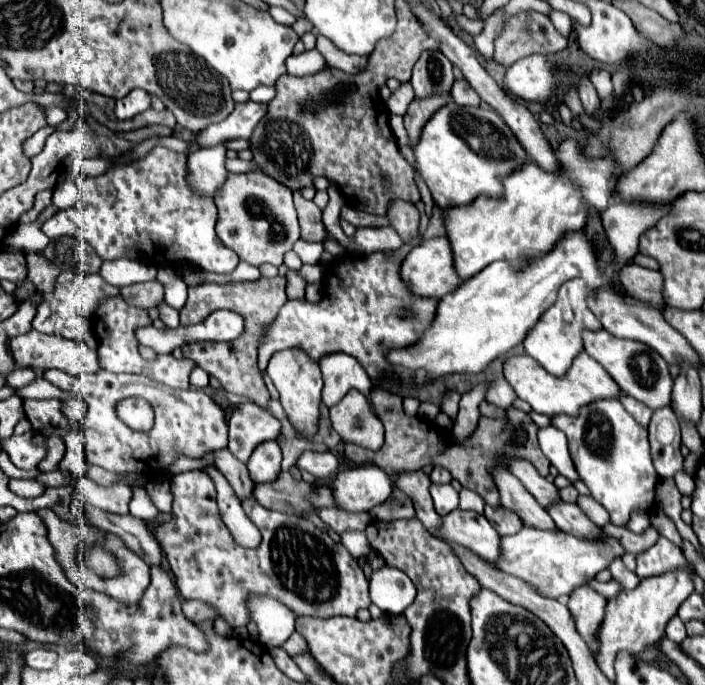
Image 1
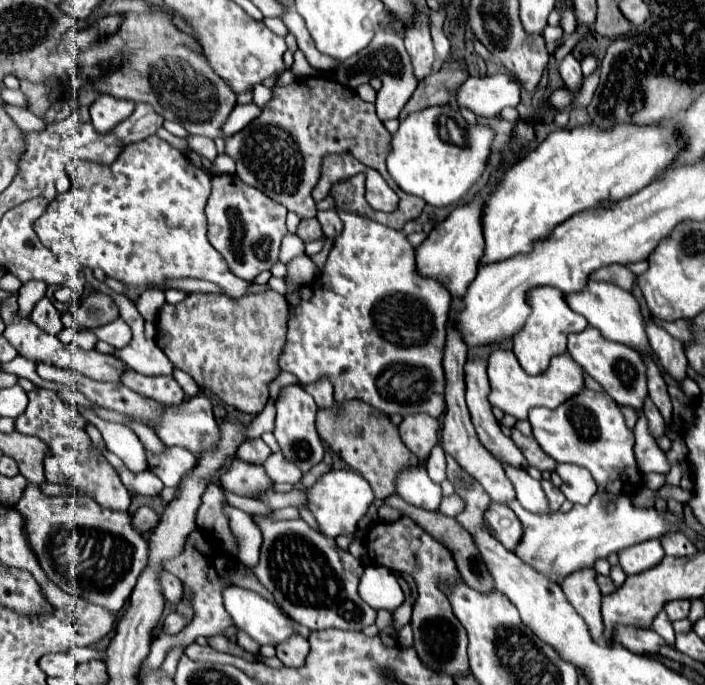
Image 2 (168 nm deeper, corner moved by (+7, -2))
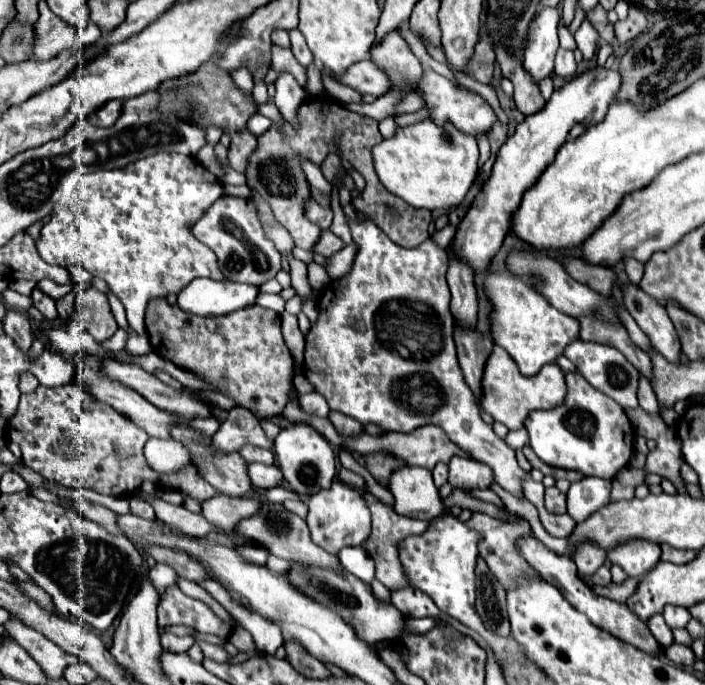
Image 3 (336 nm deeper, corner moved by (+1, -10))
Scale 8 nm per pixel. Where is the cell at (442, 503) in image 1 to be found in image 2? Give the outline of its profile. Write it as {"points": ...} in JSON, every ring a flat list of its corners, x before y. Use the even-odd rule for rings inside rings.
{"points":[[423,465,399,471,395,479,395,493,405,503,411,503,427,511,437,511,443,497,441,487,429,479]]}

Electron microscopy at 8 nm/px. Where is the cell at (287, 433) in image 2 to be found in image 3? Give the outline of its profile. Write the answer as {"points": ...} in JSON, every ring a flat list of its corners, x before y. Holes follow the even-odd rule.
{"points":[[291,423,283,427,275,439,275,451,277,451,277,463,283,469,285,481,293,487,293,491,307,497,307,495,315,495,321,489,331,487,335,477,335,453,329,441,323,435,319,435,311,425]]}

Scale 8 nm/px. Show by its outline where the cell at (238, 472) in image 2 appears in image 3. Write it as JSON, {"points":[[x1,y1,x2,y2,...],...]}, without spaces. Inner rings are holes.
{"points":[[185,443,193,453,193,463,201,477,211,483,219,493,229,497,245,497,253,491,247,475,247,461,239,453,207,457,209,443]]}

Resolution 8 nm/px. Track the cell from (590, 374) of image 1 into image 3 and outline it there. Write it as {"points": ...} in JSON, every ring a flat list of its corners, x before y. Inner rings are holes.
{"points":[[495,345,495,349,485,365,483,397,481,397,481,409,487,411,495,421,503,423,509,429,521,429,529,411,555,409,563,403,565,395,567,395,565,373,561,371,561,367,557,363,545,365,535,377,525,377,519,373,517,363,511,359,511,355,503,347]]}

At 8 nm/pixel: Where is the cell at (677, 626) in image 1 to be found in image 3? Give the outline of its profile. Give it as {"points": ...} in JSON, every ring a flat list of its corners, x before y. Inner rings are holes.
{"points":[[655,615,653,619,647,621,647,627,651,629,651,633,655,635,655,639,663,645,663,647,669,647,673,643,673,631,669,629,669,625,665,623,663,615]]}

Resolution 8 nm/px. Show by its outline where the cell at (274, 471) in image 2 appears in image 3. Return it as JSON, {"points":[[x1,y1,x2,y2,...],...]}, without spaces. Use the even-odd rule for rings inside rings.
{"points":[[251,463,249,477,257,491,267,491,271,487,279,487,285,481,279,465,263,465,263,463]]}

